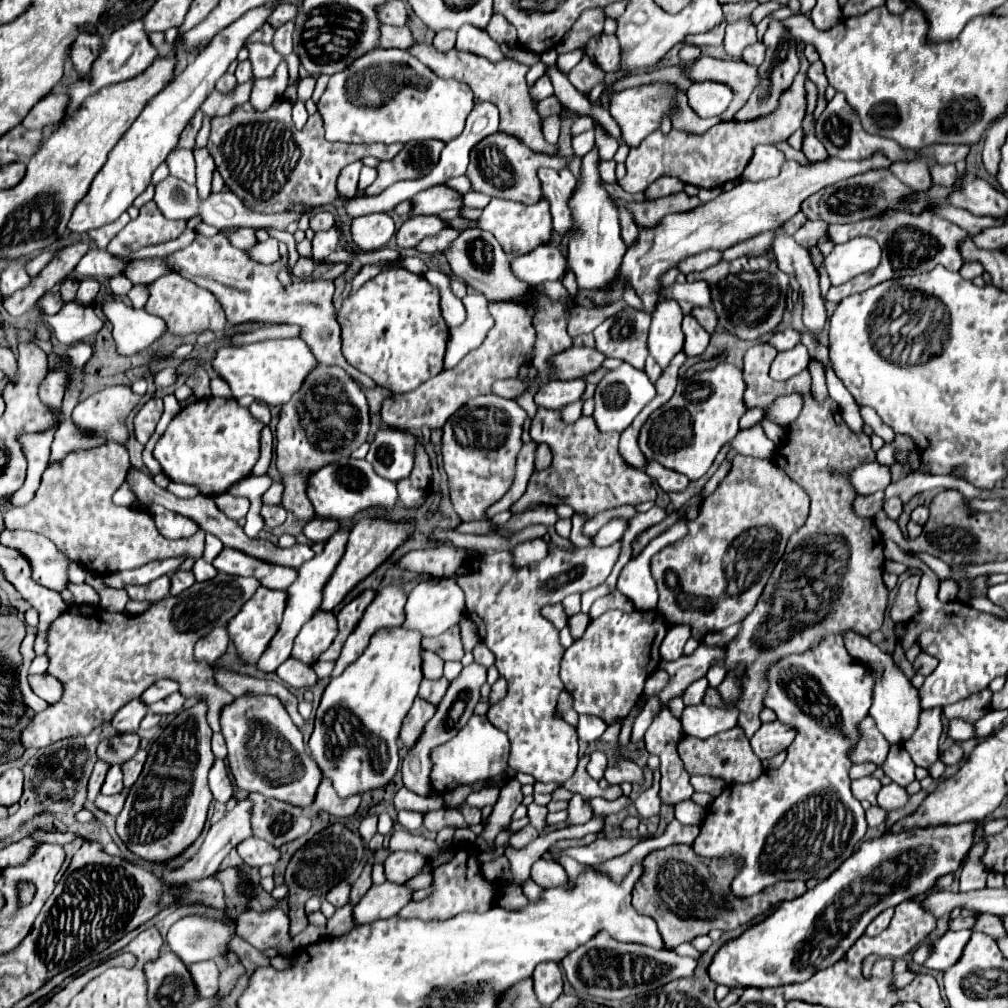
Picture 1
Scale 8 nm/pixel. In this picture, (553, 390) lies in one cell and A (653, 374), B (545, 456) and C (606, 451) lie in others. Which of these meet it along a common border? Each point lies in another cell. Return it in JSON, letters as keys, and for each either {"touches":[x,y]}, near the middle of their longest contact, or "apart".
{"A":"apart","B":"apart","C":{"touches":[549,408]}}

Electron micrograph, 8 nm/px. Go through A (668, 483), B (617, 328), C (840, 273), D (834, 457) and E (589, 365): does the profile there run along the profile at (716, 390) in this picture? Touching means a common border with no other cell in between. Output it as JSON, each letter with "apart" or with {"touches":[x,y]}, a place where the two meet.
{"A":{"touches":[670,468]},"B":"apart","C":"apart","D":{"touches":[745,389]},"E":"apart"}

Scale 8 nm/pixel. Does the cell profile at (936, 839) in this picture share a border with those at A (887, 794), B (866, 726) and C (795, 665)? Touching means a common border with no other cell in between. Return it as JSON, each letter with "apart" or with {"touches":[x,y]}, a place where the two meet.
{"A":"apart","B":"apart","C":{"touches":[841,862]}}

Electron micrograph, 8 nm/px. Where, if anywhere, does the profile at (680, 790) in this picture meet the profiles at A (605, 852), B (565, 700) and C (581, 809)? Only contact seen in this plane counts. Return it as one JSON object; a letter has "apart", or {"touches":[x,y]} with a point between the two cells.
{"A":"apart","B":"apart","C":"apart"}

